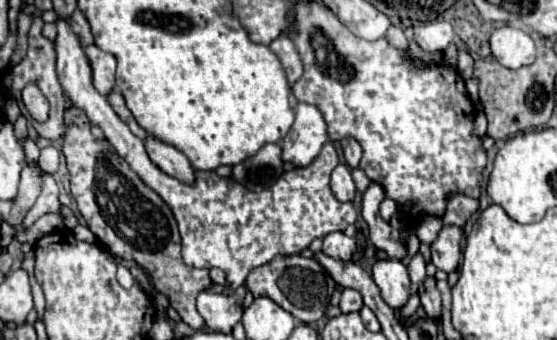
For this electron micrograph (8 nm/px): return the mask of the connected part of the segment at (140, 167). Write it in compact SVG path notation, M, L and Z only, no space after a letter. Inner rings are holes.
M63 19L57 21L55 51L57 77L71 105L85 111L91 125L103 129L105 139L113 145L117 155L127 161L143 183L159 193L159 197L171 207L183 239L181 255L185 265L205 269L219 267L225 271L227 281L223 295L233 295L235 289L245 283L251 269L265 265L277 255L295 255L309 247L313 239L323 239L327 233L343 231L349 223L355 223L357 211L353 205L337 201L329 187L329 175L339 165L333 143L325 143L323 151L311 165L285 171L275 185L261 193L247 191L243 185L231 181L231 177L217 177L215 171L195 171L195 183L183 185L151 163L143 141L129 131L127 123L113 111L107 97L93 87L89 59L79 39Z

